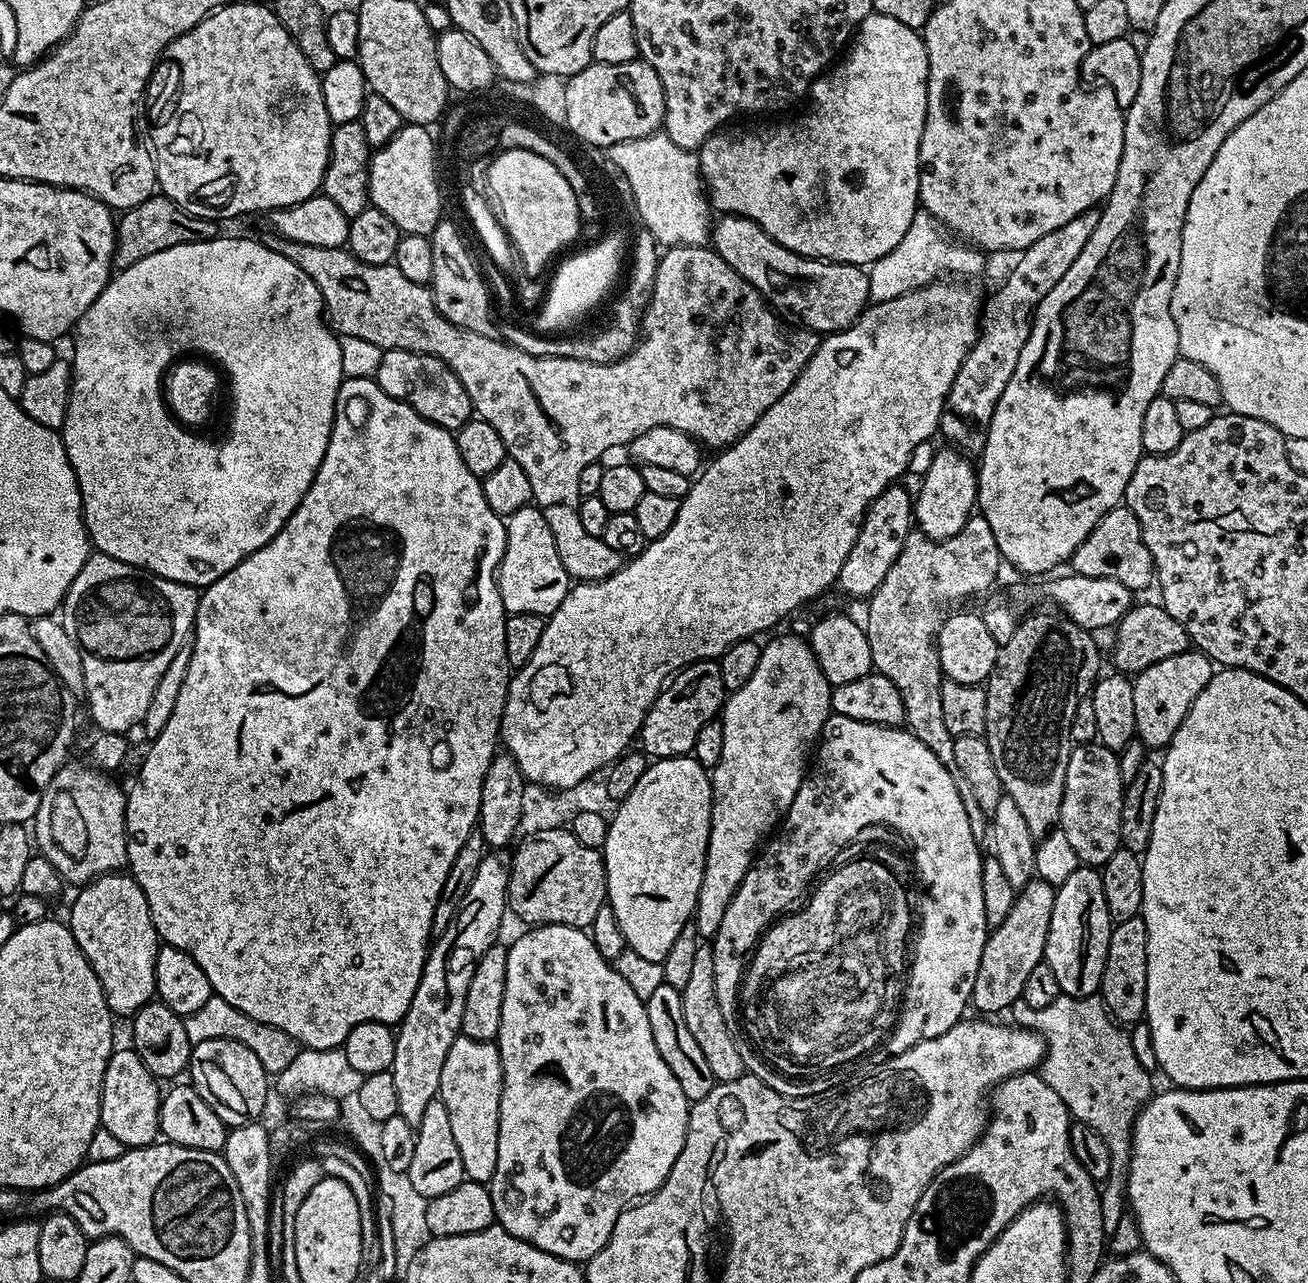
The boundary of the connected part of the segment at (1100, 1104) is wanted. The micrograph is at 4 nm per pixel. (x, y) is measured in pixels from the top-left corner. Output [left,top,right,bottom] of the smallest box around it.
[1010,994,1154,1234]

